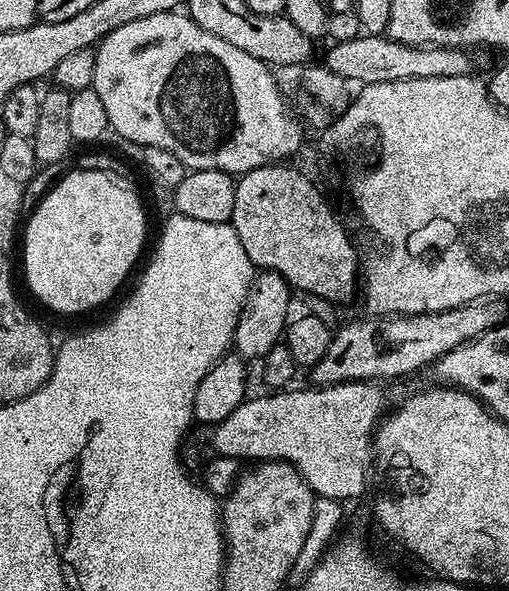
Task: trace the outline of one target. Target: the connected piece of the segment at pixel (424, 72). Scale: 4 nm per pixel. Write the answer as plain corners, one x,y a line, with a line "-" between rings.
361,34
349,42
332,43
327,52
325,67
334,74
356,85
373,82
401,82
405,78
457,78
470,76
476,70
475,60
466,48
413,48
409,44
399,44
386,34
368,36

